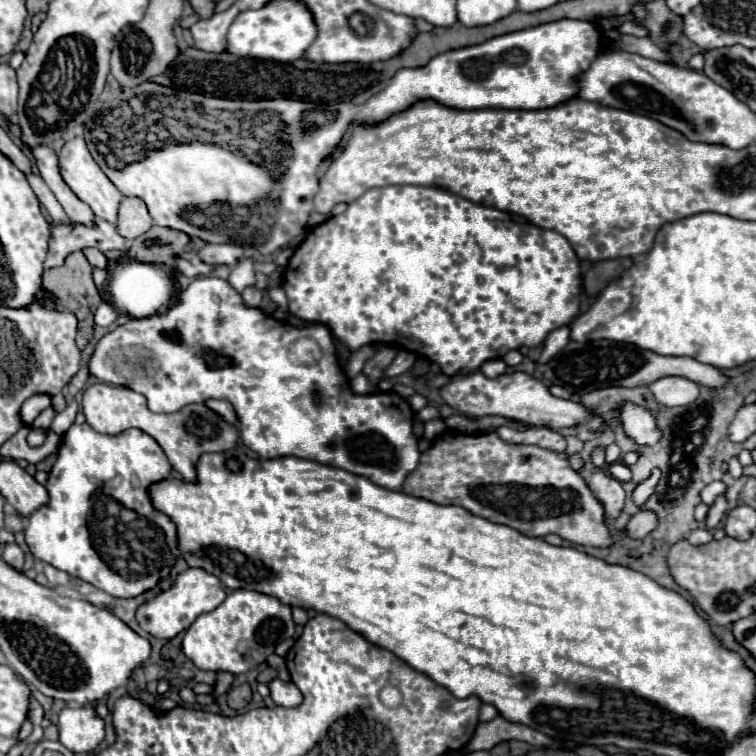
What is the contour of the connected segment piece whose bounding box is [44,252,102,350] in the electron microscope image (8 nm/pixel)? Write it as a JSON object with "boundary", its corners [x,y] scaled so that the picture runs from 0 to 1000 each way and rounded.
{"boundary":[[[98,333],[87,341],[85,352],[79,354],[66,354],[58,360],[58,381],[66,384],[74,394],[74,405],[95,410],[95,415],[103,421],[103,447],[101,455],[106,463],[111,463],[119,450],[124,447],[124,413],[130,407],[130,402],[135,399],[132,386],[127,384],[124,373],[122,373],[122,352],[119,347],[111,341],[108,333]]]}

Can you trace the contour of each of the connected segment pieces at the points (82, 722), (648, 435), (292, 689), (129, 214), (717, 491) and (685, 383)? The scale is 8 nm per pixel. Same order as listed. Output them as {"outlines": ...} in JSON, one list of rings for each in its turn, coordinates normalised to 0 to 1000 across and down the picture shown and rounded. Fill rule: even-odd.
{"outlines":[[[[122,934],[85,937],[77,955],[79,981],[93,995],[124,995],[138,979],[138,955]]],[[[828,534],[823,540],[823,561],[825,571],[844,587],[865,587],[873,579],[865,550],[841,534]]],[[[362,897],[357,902],[357,915],[360,915],[360,926],[376,937],[392,937],[402,929],[399,915],[386,902],[373,902],[373,899]]],[[[185,262],[161,265],[153,302],[167,317],[177,317],[177,315],[193,310],[201,302],[201,296],[204,294],[196,283],[196,275],[190,272],[190,267],[185,267]]],[[[942,638],[942,640],[937,640],[937,643],[929,648],[929,664],[937,667],[937,669],[942,669],[944,661],[947,661],[955,651],[958,651],[958,640],[955,640],[955,638]]],[[[899,497],[873,500],[857,513],[865,521],[868,532],[876,537],[907,537],[910,532],[918,532],[926,519],[926,511],[921,505]]]]}

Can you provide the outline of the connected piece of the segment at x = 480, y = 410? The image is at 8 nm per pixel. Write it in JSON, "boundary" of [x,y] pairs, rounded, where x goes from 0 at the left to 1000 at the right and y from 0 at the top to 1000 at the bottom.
{"boundary":[[[638,492],[619,495],[619,497],[601,497],[601,503],[595,508],[582,513],[582,521],[593,537],[603,540],[608,548],[622,550],[622,553],[638,553],[638,550],[656,548],[656,550],[667,550],[667,553],[677,553],[677,556],[701,561],[701,563],[722,563],[722,566],[733,566],[733,569],[762,563],[762,561],[772,558],[772,553],[778,553],[778,548],[783,548],[765,532],[754,532],[754,529],[730,524],[725,519],[722,508],[717,508],[714,503],[709,503],[698,495],[690,495],[690,492],[664,495],[653,503],[638,497]]]}

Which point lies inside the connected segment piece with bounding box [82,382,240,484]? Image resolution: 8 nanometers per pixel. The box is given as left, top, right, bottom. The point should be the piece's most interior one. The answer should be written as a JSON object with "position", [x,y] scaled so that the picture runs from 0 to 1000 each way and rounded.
{"position":[243,577]}

